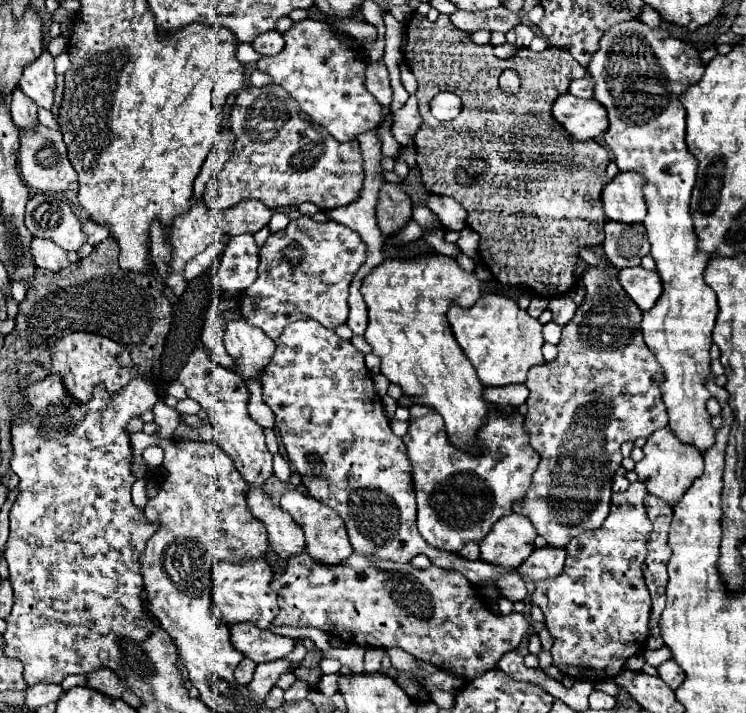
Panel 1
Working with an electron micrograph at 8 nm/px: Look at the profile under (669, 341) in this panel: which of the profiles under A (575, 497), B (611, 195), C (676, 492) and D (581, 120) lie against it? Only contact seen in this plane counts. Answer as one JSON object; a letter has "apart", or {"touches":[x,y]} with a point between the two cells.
{"A":{"touches":[660,367]},"B":{"touches":[642,190]},"C":{"touches":[683,442]},"D":{"touches":[606,112]}}

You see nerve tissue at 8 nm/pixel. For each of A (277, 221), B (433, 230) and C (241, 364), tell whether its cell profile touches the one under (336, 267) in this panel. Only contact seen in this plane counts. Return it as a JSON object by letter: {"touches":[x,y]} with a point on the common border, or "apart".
{"A":{"touches":[281,230]},"B":"apart","C":{"touches":[258,328]}}

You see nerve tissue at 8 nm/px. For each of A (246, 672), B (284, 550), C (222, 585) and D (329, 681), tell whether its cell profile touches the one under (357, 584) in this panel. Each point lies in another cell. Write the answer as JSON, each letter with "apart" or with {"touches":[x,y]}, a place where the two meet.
{"A":"apart","B":{"touches":[294,556]},"C":{"touches":[276,599]},"D":"apart"}

